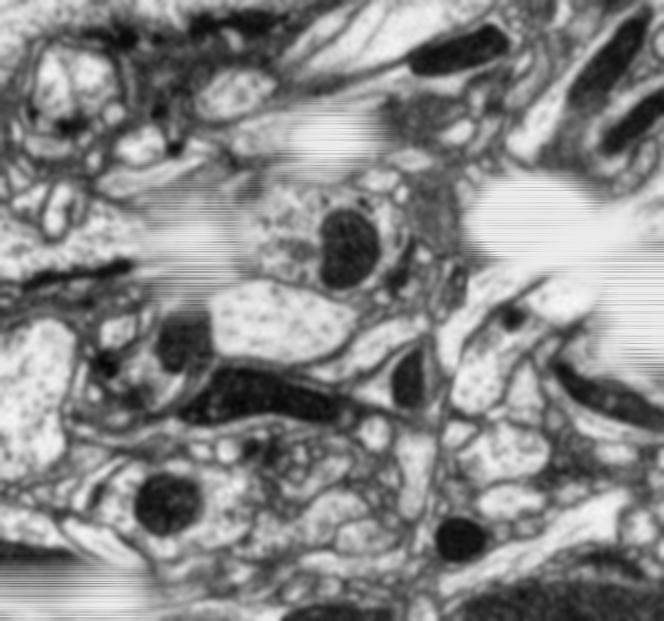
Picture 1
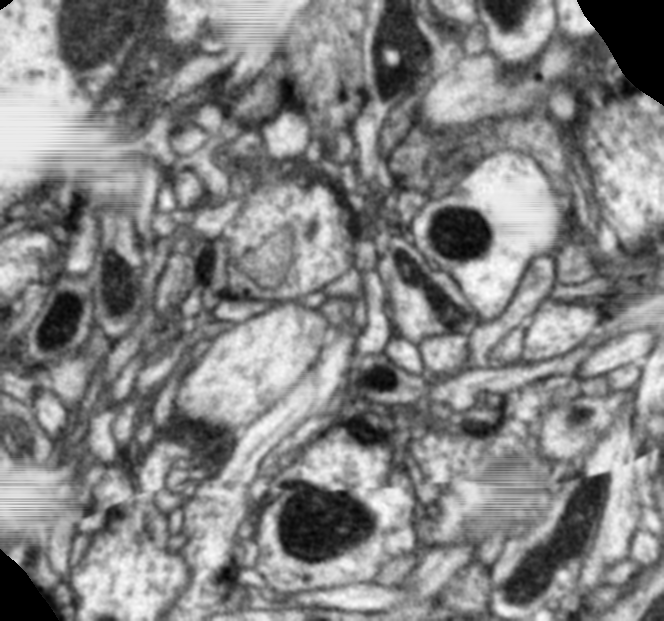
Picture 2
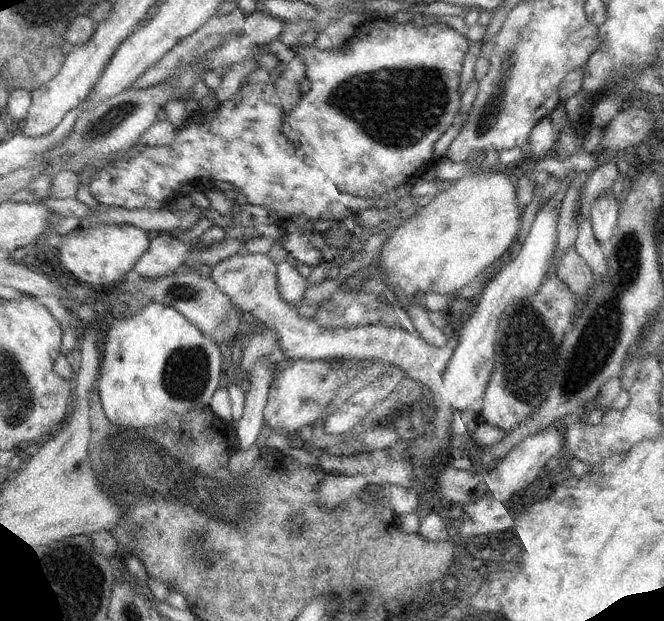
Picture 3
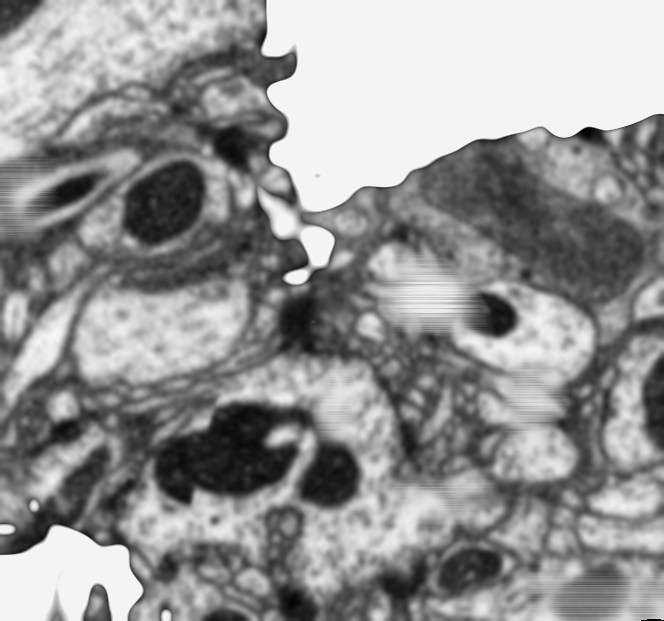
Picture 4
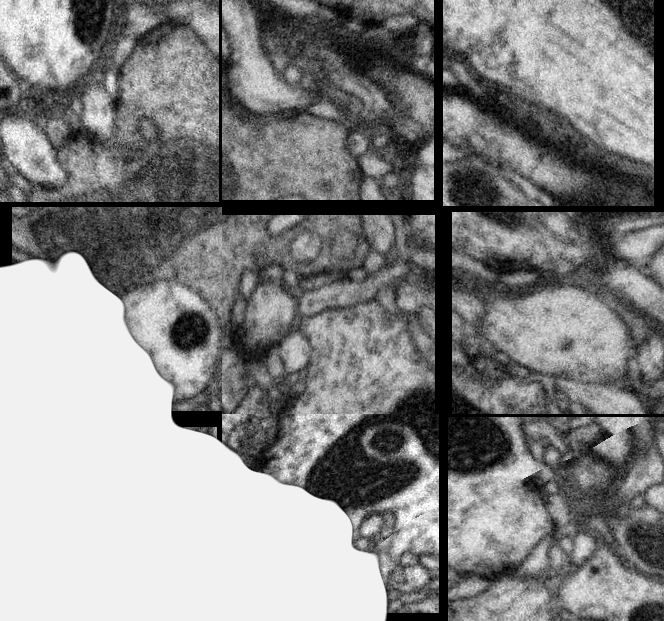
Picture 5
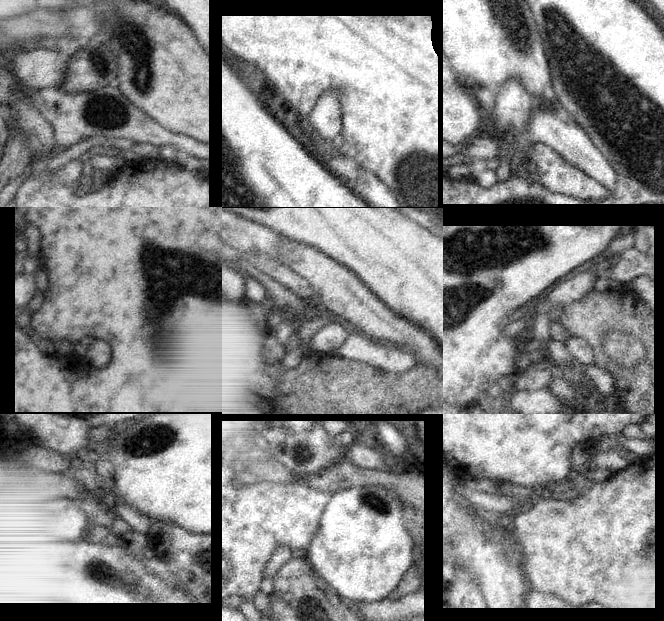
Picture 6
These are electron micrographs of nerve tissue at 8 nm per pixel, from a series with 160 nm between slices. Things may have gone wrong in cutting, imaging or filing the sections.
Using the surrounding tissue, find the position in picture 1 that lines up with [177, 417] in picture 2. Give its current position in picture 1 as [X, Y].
[139, 329]

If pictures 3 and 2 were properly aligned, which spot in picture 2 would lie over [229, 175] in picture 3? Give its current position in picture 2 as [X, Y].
[468, 434]

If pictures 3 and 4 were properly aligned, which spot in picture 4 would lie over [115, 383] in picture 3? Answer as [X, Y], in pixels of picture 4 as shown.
[566, 336]

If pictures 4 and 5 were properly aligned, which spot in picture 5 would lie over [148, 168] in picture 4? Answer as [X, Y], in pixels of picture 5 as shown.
[502, 156]

